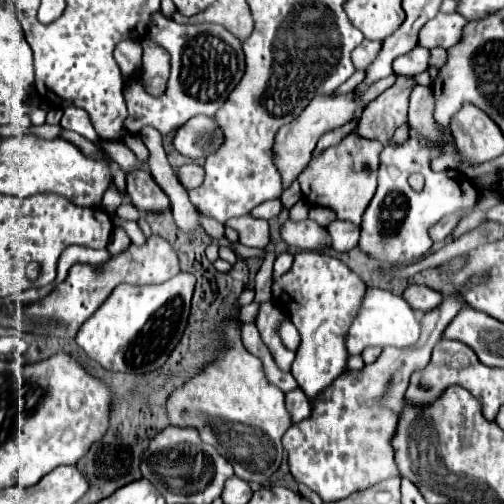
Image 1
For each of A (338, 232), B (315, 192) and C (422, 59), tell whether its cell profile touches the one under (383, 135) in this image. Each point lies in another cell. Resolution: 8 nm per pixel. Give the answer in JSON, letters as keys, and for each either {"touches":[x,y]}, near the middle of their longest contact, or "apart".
{"A":"apart","B":{"touches":[369,138]},"C":{"touches":[405,75]}}

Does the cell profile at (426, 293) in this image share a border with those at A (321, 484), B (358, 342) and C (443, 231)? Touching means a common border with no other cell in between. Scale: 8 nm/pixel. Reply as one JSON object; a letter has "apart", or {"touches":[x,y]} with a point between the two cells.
{"A":{"touches":[434,308]},"B":{"touches":[411,306]},"C":"apart"}

